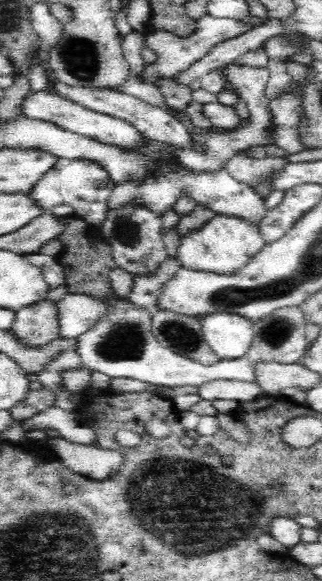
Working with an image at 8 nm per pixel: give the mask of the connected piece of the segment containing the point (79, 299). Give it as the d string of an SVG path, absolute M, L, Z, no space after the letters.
M69 293L56 304L59 339L75 341L105 312L109 302Z

